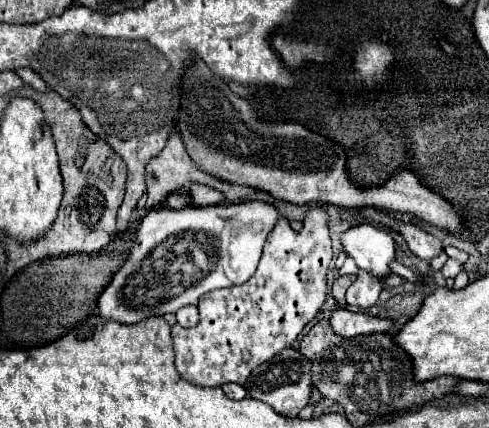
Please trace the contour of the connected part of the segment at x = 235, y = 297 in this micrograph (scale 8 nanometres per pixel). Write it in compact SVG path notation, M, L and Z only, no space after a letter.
M315 208L307 214L301 232L293 232L285 218L277 220L277 226L269 232L269 238L263 246L263 256L257 266L257 272L245 286L233 286L225 290L215 290L205 294L199 308L199 324L195 328L171 328L173 348L175 348L175 368L181 378L195 386L223 386L227 382L245 384L253 368L275 356L277 352L289 348L301 330L315 318L319 308L325 304L327 296L327 272L333 258L331 238L327 230L329 216Z

